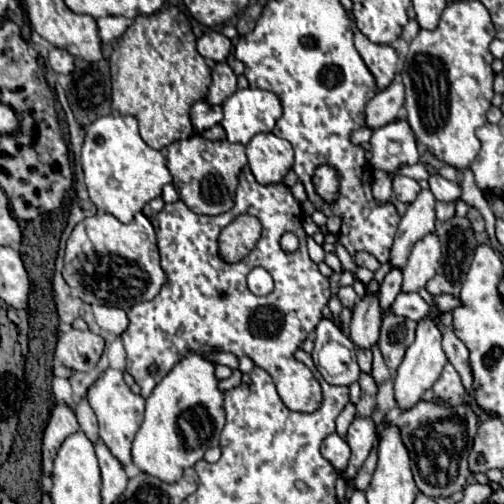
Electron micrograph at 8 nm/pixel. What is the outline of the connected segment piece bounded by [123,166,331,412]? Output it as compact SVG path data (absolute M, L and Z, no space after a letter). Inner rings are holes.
M249 166L239 174L231 212L223 216L197 216L183 200L165 204L153 218L153 228L167 284L163 284L153 300L127 310L129 326L123 332L127 372L141 386L143 398L149 398L159 380L169 374L185 354L219 350L231 352L237 358L249 356L255 366L263 368L273 378L287 408L295 412L315 412L319 408L321 386L311 370L295 360L293 354L319 324L321 310L327 306L331 292L329 280L307 254L307 234L301 226L301 216L301 206L285 184L263 186L253 178ZM237 212L257 216L263 230L257 248L245 260L225 264L217 252L217 236ZM289 230L299 238L299 250L293 254L283 252L279 246L279 238ZM255 266L265 268L275 280L275 288L267 296L255 296L247 288L247 274ZM221 292L225 292L225 296L221 296ZM151 364L159 366L155 376L147 372Z

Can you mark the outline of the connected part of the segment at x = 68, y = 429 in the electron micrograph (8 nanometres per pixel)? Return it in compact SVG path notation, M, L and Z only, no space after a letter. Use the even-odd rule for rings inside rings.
M57 404L51 412L51 418L43 436L43 470L47 476L53 474L53 460L57 456L59 446L69 434L77 430L79 430L79 422L75 418L75 412L63 404Z

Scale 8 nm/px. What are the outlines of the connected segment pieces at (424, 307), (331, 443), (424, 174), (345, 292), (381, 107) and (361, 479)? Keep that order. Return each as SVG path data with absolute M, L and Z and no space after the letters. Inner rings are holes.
M401 292L397 296L391 312L405 316L405 318L411 318L411 320L423 320L423 318L429 318L431 306L417 292L409 292L409 294Z
M333 432L323 440L321 454L335 466L337 472L341 472L349 462L351 450L349 450L349 444L345 442L345 438L341 438L337 432Z
M413 164L413 166L405 166L399 170L399 174L415 178L415 180L429 180L431 172L427 172L427 168L423 164Z
M341 286L341 290L339 290L339 300L341 300L341 304L343 304L345 308L353 308L355 302L357 302L357 294L355 294L353 286Z
M394 80L381 92L377 92L369 104L367 104L367 126L369 128L381 128L395 118L403 114L403 102L405 102L405 92L402 82Z
M375 444L375 448L371 450L369 458L365 460L363 468L359 470L357 478L353 480L353 486L355 486L355 488L359 488L359 490L367 490L367 488L369 488L369 482L371 482L371 476L373 476L375 466L377 466L377 444Z

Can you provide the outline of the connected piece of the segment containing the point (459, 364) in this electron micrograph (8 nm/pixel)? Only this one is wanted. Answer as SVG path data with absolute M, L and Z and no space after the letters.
M437 320L437 326L439 326L441 334L443 334L443 350L445 350L447 358L449 358L449 362L451 362L451 364L455 366L455 370L459 372L459 376L461 376L461 380L463 380L463 386L467 388L469 396L473 398L471 368L469 368L469 364L467 364L469 352L467 352L467 348L465 348L465 344L453 334L453 328L451 328L451 326L445 326L441 320Z

